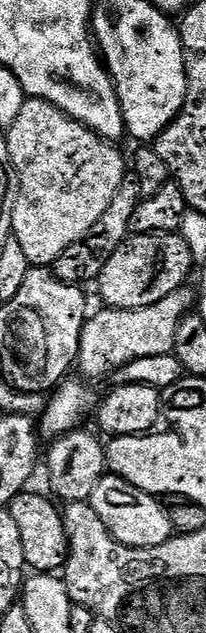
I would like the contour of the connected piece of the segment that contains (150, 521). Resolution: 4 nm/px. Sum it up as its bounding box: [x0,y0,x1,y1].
[91,476,174,548]

